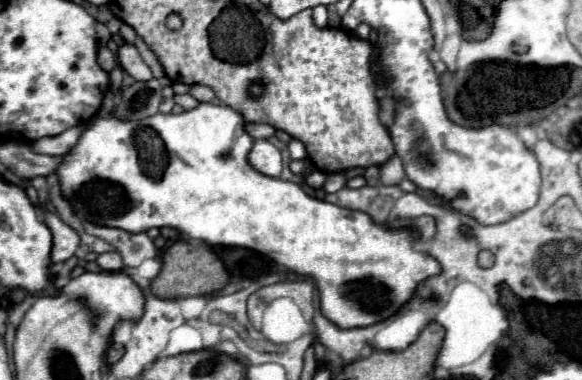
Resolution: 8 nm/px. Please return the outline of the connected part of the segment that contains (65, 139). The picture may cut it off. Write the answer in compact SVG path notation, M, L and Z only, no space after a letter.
M71 127L67 129L65 133L61 135L55 135L55 137L43 137L39 141L33 141L29 143L29 149L33 153L45 153L45 155L63 155L67 153L79 139L83 127Z

